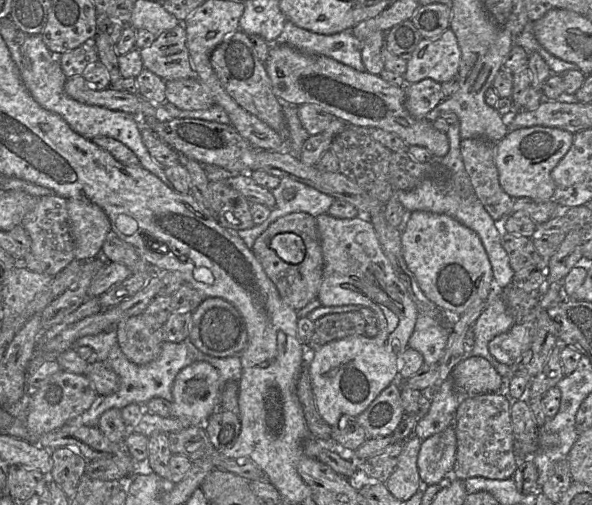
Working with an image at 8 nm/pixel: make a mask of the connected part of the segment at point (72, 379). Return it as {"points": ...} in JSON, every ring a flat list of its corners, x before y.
{"points":[[59,370,47,377,30,397,25,421,29,433,28,442,34,442,42,435,55,431,81,416,90,409,97,396,96,390,85,375]]}

